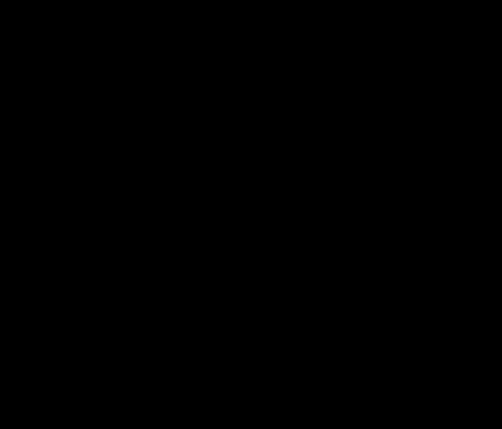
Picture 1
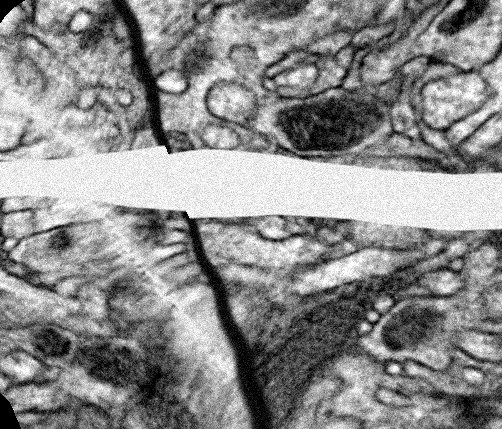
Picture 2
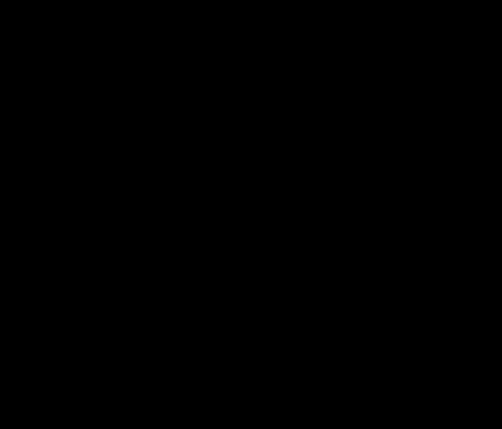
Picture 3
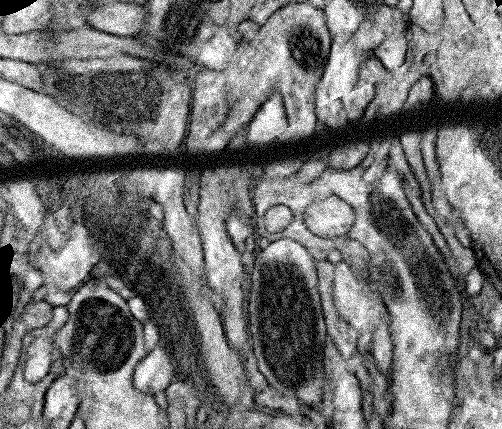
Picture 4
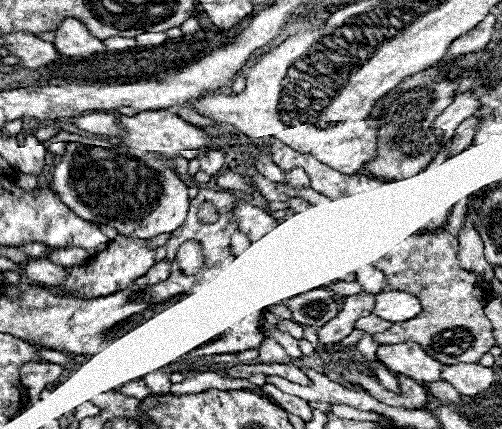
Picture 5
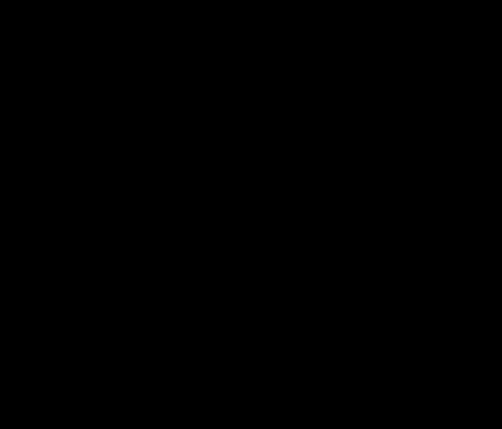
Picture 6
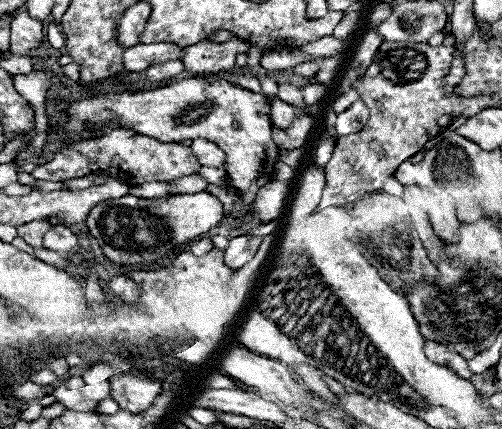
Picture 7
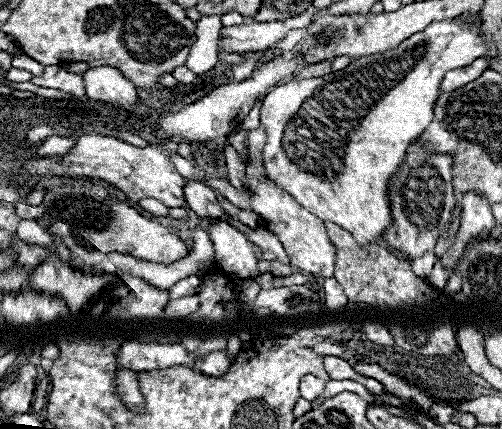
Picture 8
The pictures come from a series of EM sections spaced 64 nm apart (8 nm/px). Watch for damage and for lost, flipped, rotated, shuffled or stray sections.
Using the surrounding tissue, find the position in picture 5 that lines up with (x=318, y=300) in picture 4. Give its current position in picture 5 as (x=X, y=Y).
(x=128, y=231)

